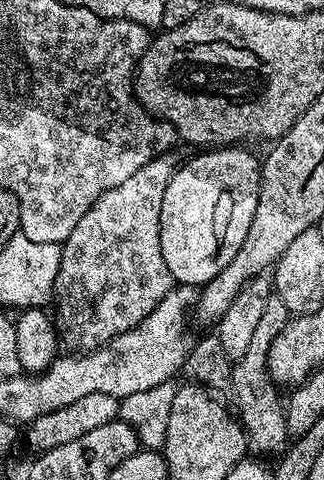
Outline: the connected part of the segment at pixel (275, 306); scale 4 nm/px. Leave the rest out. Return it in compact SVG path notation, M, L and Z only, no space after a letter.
M272 295L265 303L265 311L253 331L249 347L245 347L245 351L238 354L237 360L231 367L229 394L231 393L232 399L235 400L233 413L247 436L248 450L255 455L263 455L259 453L279 455L289 444L285 401L282 396L279 398L280 390L267 371L269 347L273 347L273 339L281 335L288 320L289 314L285 303L281 303L279 297Z

